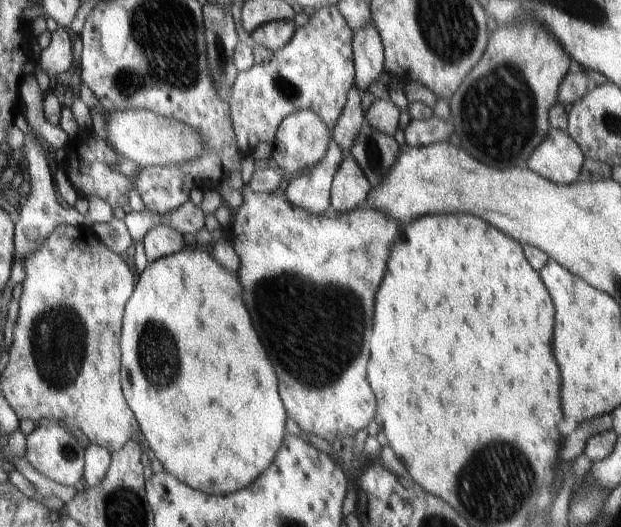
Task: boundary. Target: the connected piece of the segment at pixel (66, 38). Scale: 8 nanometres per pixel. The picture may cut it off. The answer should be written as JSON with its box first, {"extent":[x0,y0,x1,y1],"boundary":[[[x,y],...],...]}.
{"extent":[36,26,73,75],"boundary":[[[61,26],[52,34],[52,41],[41,51],[36,64],[48,75],[66,73],[73,64],[73,34]]]}

